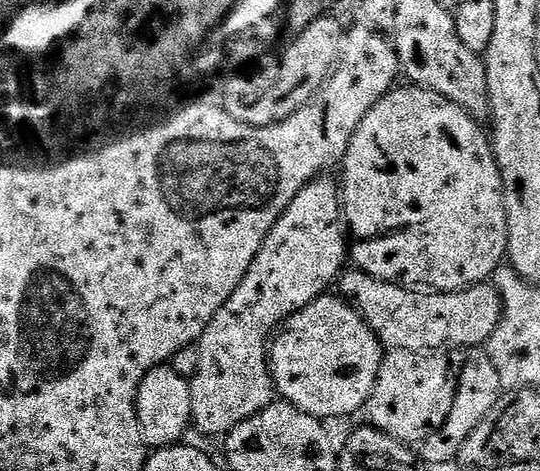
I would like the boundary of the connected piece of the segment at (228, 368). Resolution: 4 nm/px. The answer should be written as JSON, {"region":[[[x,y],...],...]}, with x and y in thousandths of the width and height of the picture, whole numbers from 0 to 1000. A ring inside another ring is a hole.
{"region":[[[598,372],[581,378],[563,395],[556,414],[541,423],[504,490],[489,507],[459,584],[430,622],[430,635],[400,660],[393,686],[374,705],[374,715],[363,726],[370,754],[367,792],[352,809],[356,839],[356,894],[374,919],[389,928],[417,930],[444,898],[489,873],[511,849],[507,800],[500,794],[498,739],[511,701],[537,671],[552,665],[567,648],[576,648],[587,631],[598,628],[604,614],[624,599],[637,565],[644,554],[644,495],[630,476],[637,454],[630,393],[624,382],[609,384],[609,374]]]}

